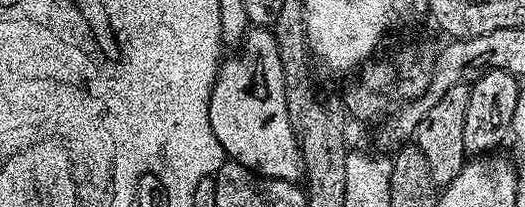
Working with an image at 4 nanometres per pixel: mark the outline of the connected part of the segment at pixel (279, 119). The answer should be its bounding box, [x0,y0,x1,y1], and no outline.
[208,28,304,183]

